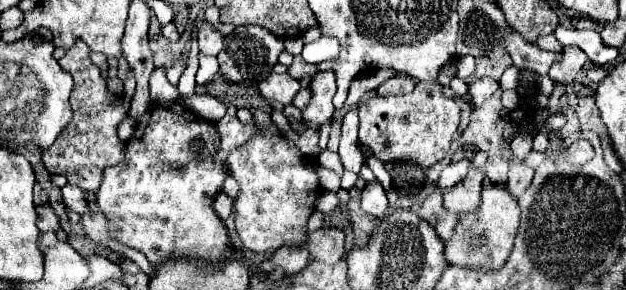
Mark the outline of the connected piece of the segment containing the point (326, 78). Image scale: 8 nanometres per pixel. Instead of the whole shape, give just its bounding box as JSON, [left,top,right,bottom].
[302,70,336,130]

